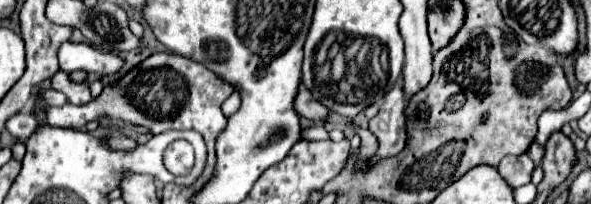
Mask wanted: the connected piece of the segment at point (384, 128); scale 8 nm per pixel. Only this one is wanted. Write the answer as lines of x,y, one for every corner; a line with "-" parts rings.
395,82
391,92
387,92
387,96
383,96
383,104
381,104
381,110
377,112
377,116
369,120
369,130
379,140
379,150
375,154
377,158
395,156
397,152
403,150
405,140
407,140
403,108
405,108
403,84

